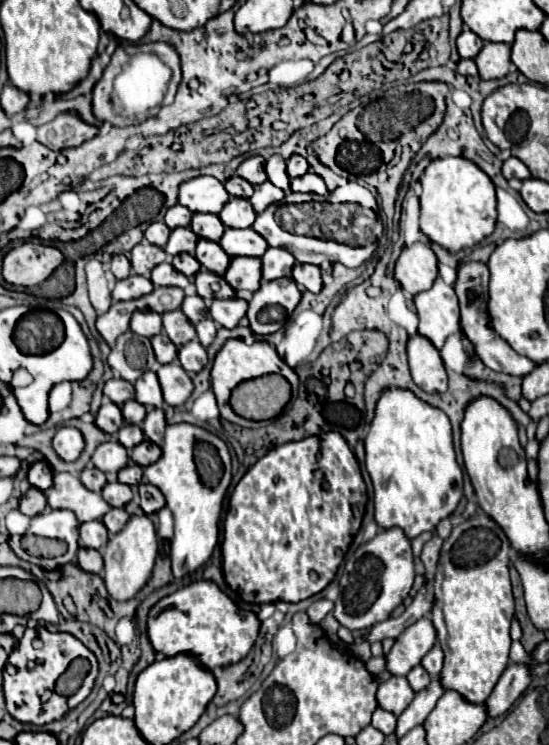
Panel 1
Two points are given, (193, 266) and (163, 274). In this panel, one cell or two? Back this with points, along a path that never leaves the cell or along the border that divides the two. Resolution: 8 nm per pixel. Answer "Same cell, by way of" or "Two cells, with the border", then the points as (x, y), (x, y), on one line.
Two cells, with the border (170, 259), (172, 261), (172, 265), (175, 267), (175, 270), (178, 270), (180, 273), (183, 273), (185, 276), (189, 277)

